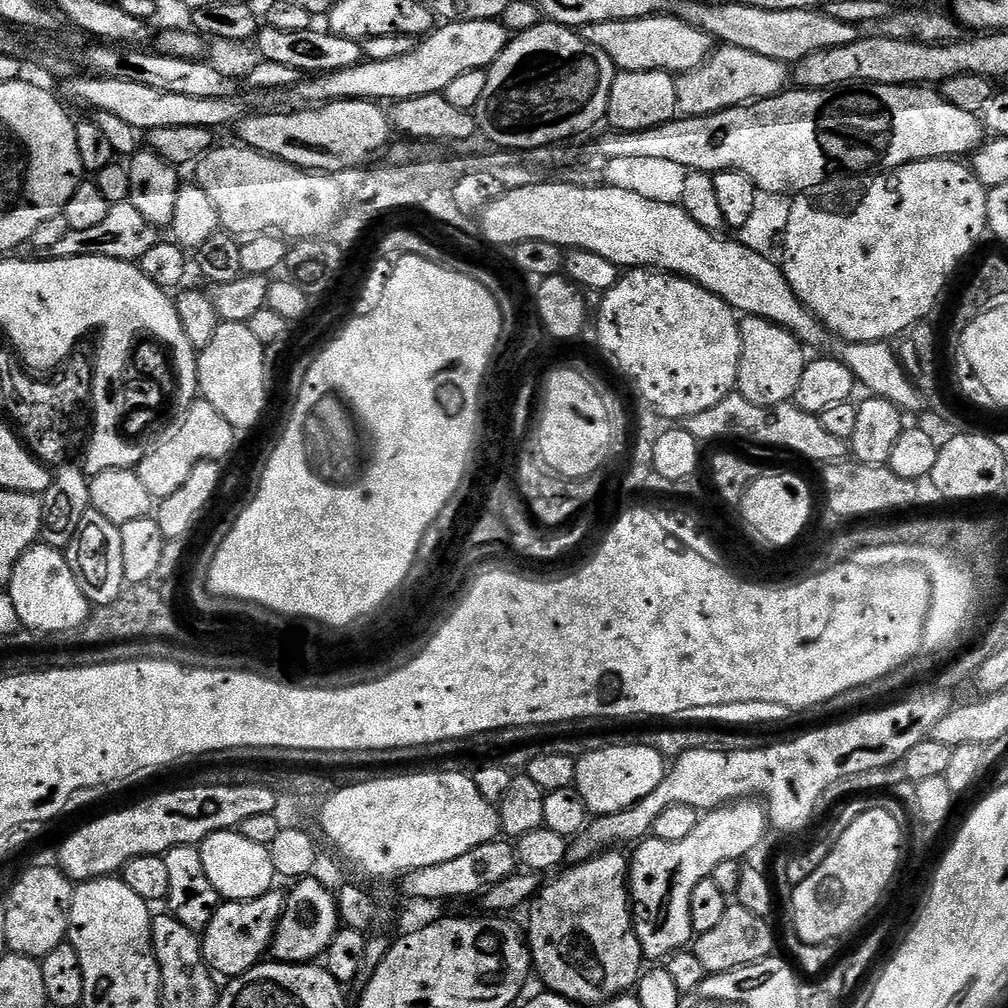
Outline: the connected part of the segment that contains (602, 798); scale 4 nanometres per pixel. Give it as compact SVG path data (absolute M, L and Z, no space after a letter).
M640 743L638 746L609 746L602 750L583 753L576 761L576 783L574 787L582 794L589 813L596 816L618 814L634 802L642 802L650 790L662 782L666 771L666 761L658 750Z

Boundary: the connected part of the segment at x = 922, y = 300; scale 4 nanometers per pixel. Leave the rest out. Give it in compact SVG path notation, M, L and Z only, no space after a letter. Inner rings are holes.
M949 158L947 160L919 160L884 172L884 180L880 180L880 184L876 184L876 188L872 188L868 200L864 203L864 208L860 208L860 212L856 212L856 216L852 216L852 220L836 220L836 216L820 216L817 212L811 212L808 209L808 204L800 204L796 199L793 199L790 222L786 225L782 237L784 277L788 279L792 293L812 311L813 316L824 325L829 333L835 334L837 332L842 338L841 341L854 344L891 341L893 338L899 337L901 332L911 328L913 324L921 323L925 318L928 318L932 307L936 304L936 299L940 296L940 291L948 284L948 275L971 254L972 247L983 238L984 232L986 236L988 193L989 189L985 188L982 182L978 182L978 178L972 173L971 167L967 163L956 158Z

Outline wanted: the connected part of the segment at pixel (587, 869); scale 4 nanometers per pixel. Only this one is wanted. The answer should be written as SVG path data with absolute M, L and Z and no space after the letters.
M605 850L580 864L572 864L569 872L561 871L557 880L552 880L549 884L547 881L527 909L526 939L532 954L535 975L540 975L547 991L575 1000L580 1006L607 1005L615 996L631 993L642 975L642 953L636 937L628 890L630 860L620 852L623 851Z

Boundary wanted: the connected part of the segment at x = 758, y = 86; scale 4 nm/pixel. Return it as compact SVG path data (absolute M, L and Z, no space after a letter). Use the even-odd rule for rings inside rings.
M728 45L719 47L695 72L681 73L676 79L676 107L683 116L708 116L728 108L779 95L786 87L787 67L775 60Z

